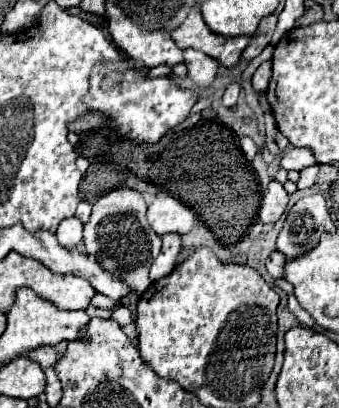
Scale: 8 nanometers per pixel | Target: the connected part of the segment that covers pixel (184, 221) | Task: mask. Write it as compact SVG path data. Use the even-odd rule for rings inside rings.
M159 193L147 209L147 221L157 235L165 233L189 233L195 225L195 215L181 201L167 193Z

